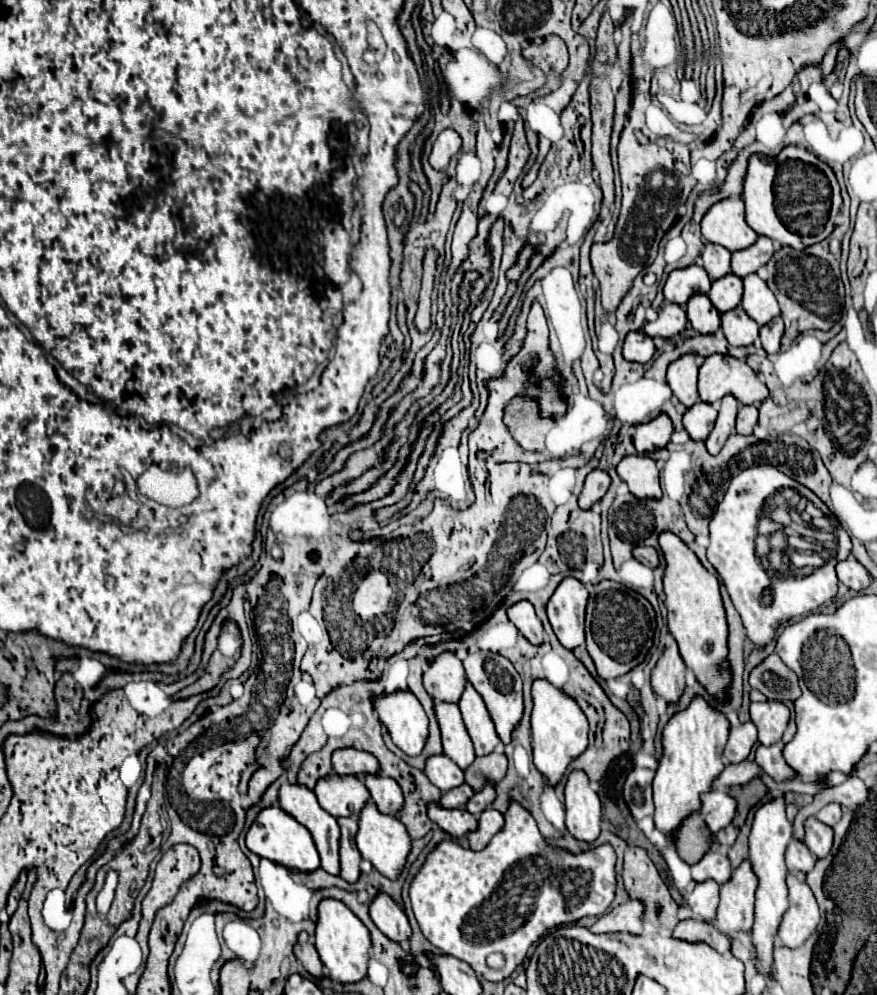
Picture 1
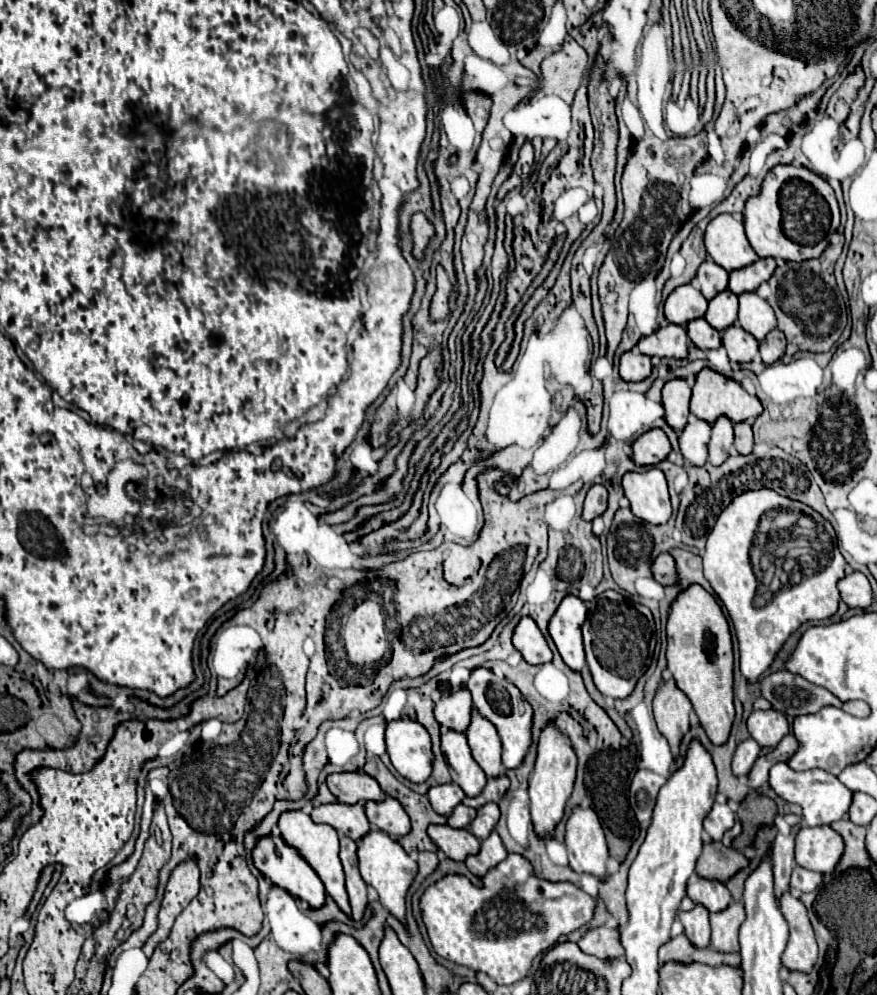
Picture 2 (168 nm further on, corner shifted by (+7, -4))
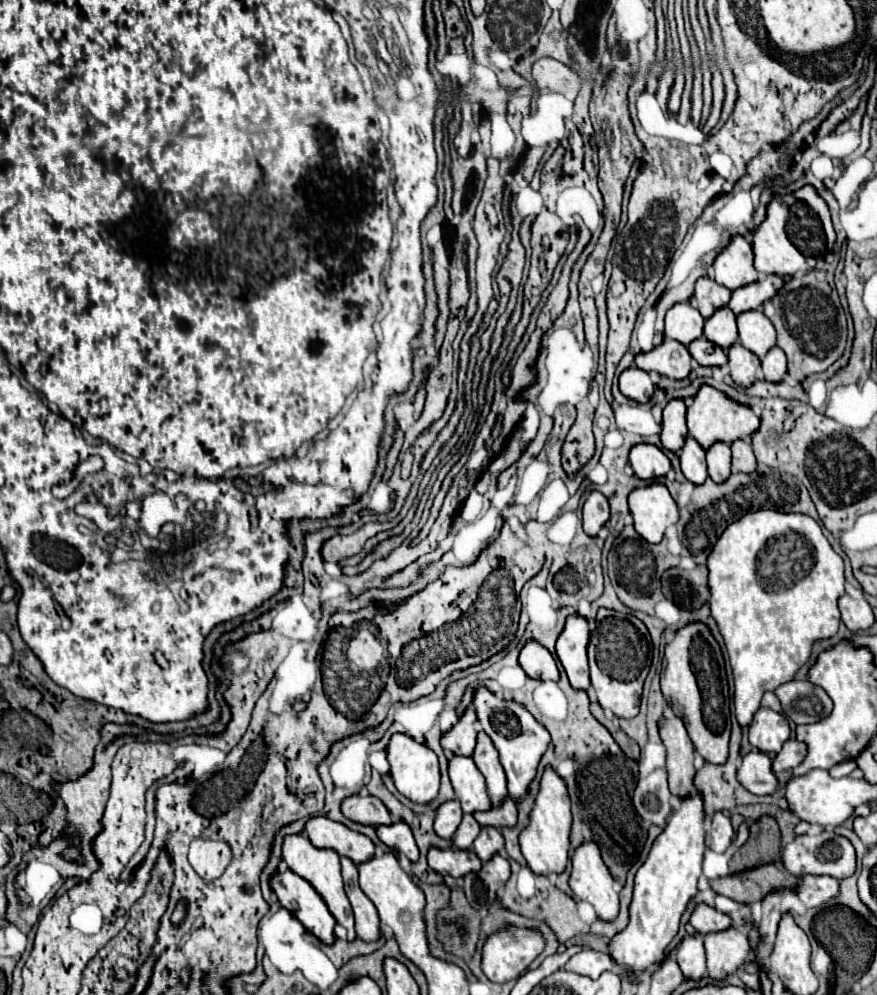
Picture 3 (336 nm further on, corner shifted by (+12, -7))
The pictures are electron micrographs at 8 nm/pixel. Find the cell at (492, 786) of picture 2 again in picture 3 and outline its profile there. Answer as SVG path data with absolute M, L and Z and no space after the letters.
M508 797L502 807L492 807L486 813L474 813L474 819L480 823L480 827L496 827L496 829L512 829L518 823L518 809L514 801Z

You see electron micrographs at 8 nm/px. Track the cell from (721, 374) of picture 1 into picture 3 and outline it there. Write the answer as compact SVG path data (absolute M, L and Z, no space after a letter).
M702 385L698 395L692 399L686 419L688 419L688 433L702 445L702 449L710 449L710 445L714 445L716 441L734 443L738 439L750 439L760 427L760 419L752 413L750 407L730 401L724 393L716 391L710 385Z

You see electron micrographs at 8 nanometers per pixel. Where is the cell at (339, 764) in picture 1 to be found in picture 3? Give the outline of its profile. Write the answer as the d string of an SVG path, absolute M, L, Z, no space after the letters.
M372 795L346 797L346 801L342 803L342 813L346 819L360 825L370 825L370 827L392 825L388 809L382 805L382 801L378 801L378 797Z

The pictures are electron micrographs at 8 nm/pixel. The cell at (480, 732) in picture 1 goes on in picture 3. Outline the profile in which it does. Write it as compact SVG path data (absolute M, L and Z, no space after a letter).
M482 731L478 733L478 743L476 743L472 759L486 779L492 805L502 805L502 801L506 801L506 797L508 797L506 775L498 761L498 751L494 749L490 737L486 737L486 733L482 733Z

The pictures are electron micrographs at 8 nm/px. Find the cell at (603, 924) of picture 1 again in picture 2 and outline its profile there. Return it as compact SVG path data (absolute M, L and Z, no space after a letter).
M607 926L589 928L577 944L583 952L593 954L597 958L611 960L611 958L623 956L623 946L619 942L619 930L617 928L607 928Z

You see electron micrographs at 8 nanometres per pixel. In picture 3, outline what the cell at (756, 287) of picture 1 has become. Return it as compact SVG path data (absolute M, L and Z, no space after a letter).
M760 309L738 315L738 333L742 347L758 357L764 357L776 345L774 325Z

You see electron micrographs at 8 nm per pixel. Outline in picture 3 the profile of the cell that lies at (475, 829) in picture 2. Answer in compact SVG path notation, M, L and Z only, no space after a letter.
M494 827L482 829L482 833L474 841L474 853L482 861L490 861L490 857L494 857L494 853L504 855L504 837L502 837L502 833Z

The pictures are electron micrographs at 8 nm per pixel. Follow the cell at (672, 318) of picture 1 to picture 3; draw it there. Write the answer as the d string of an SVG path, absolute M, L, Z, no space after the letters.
M664 339L660 347L636 355L636 367L648 373L656 371L662 377L682 381L692 371L692 357L682 343L674 339Z

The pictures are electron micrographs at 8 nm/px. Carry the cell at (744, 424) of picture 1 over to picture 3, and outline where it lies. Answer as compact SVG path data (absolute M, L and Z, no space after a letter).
M748 439L734 441L732 445L732 469L740 473L754 473L756 471L756 457L752 453L752 445Z

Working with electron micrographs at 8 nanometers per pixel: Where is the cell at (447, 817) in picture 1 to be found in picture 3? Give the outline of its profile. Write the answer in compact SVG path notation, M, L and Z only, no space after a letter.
M430 849L428 853L428 865L440 873L450 875L454 879L464 877L466 873L476 873L482 869L482 861L472 851L462 849Z

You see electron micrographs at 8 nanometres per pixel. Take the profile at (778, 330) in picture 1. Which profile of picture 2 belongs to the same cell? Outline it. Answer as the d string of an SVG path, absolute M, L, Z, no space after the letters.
M771 330L771 334L767 334L767 338L763 338L763 342L759 342L759 352L761 352L761 360L765 364L773 364L775 360L779 360L785 354L785 334L781 330Z

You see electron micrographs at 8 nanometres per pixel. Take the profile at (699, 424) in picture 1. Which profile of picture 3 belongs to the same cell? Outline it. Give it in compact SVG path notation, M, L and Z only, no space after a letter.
M694 437L686 439L686 445L680 453L680 463L682 463L682 473L690 483L702 485L702 481L708 479L706 451L698 445L698 441L694 441Z

